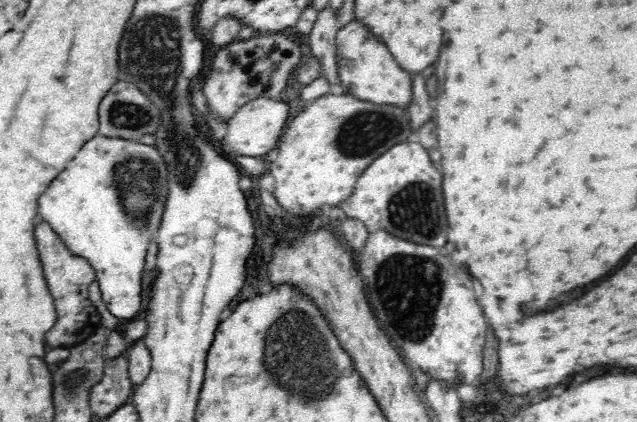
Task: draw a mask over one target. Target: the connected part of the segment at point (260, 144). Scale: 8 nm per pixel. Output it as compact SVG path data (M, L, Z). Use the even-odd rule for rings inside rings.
M259 96L250 100L244 107L240 107L234 116L228 120L228 132L221 142L225 154L248 155L265 158L271 151L276 150L278 143L283 138L286 122L290 114L290 102L285 97L268 98Z

